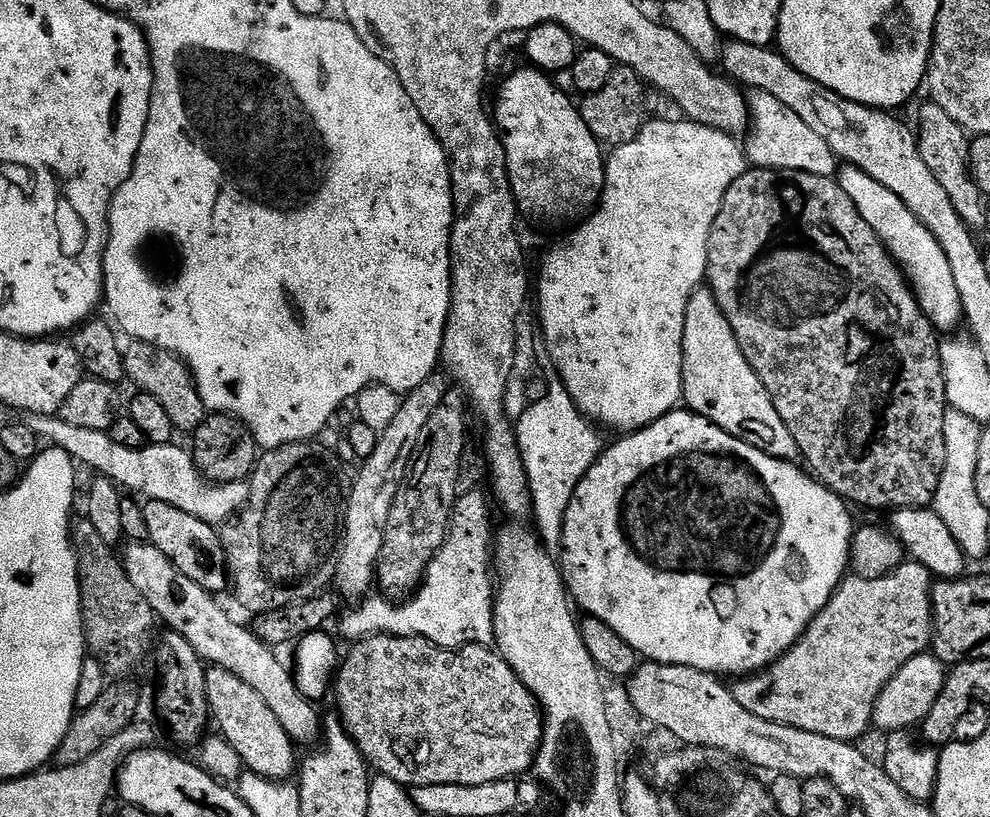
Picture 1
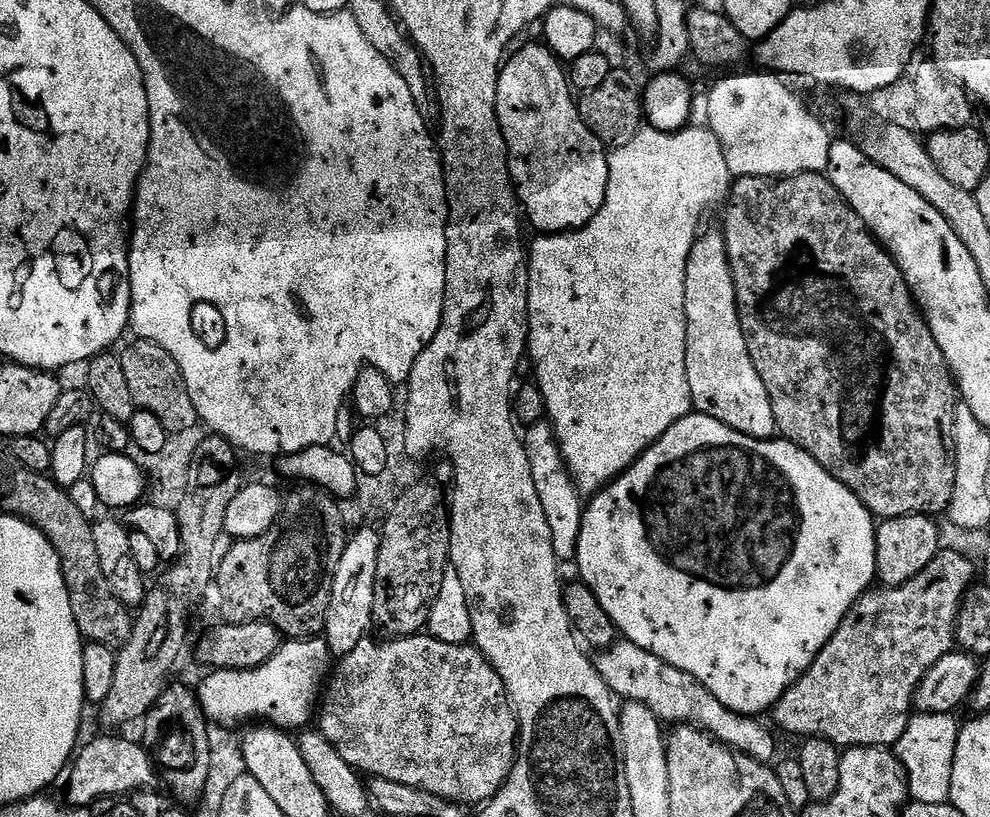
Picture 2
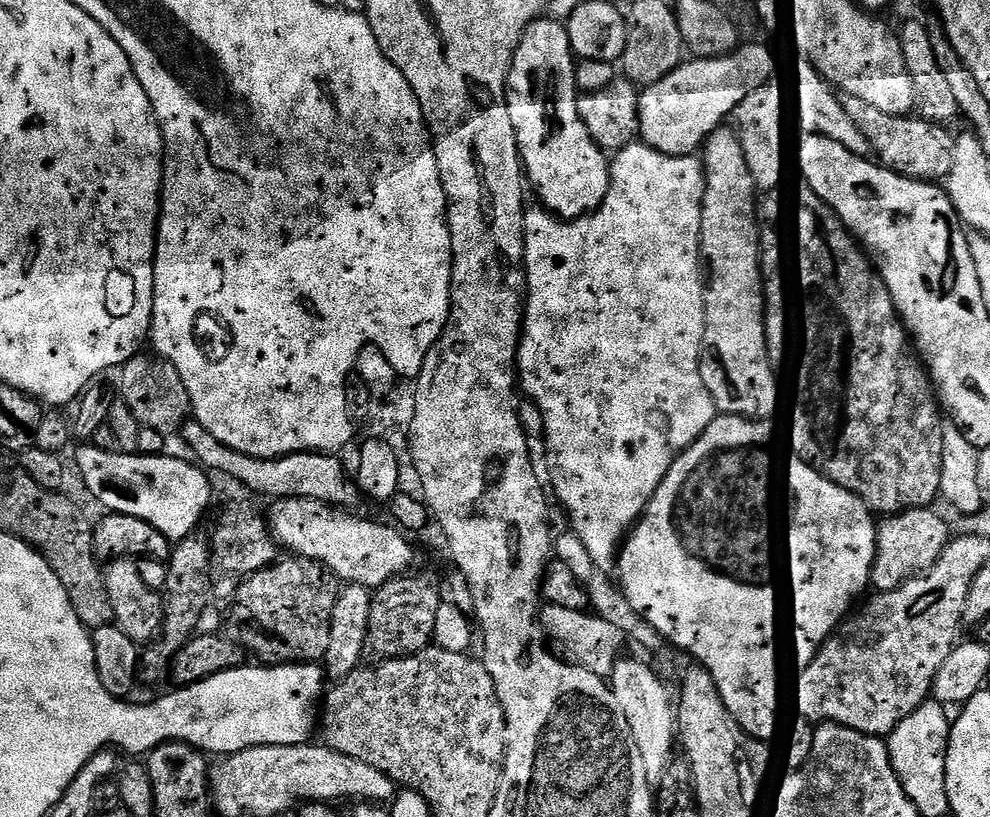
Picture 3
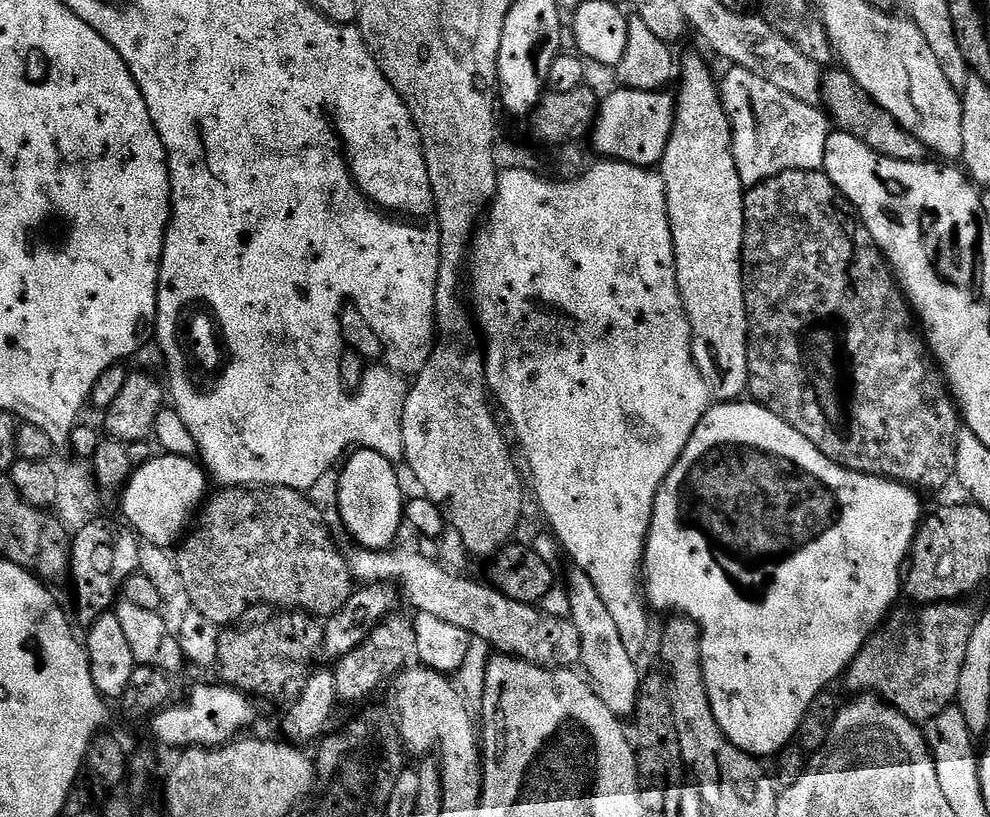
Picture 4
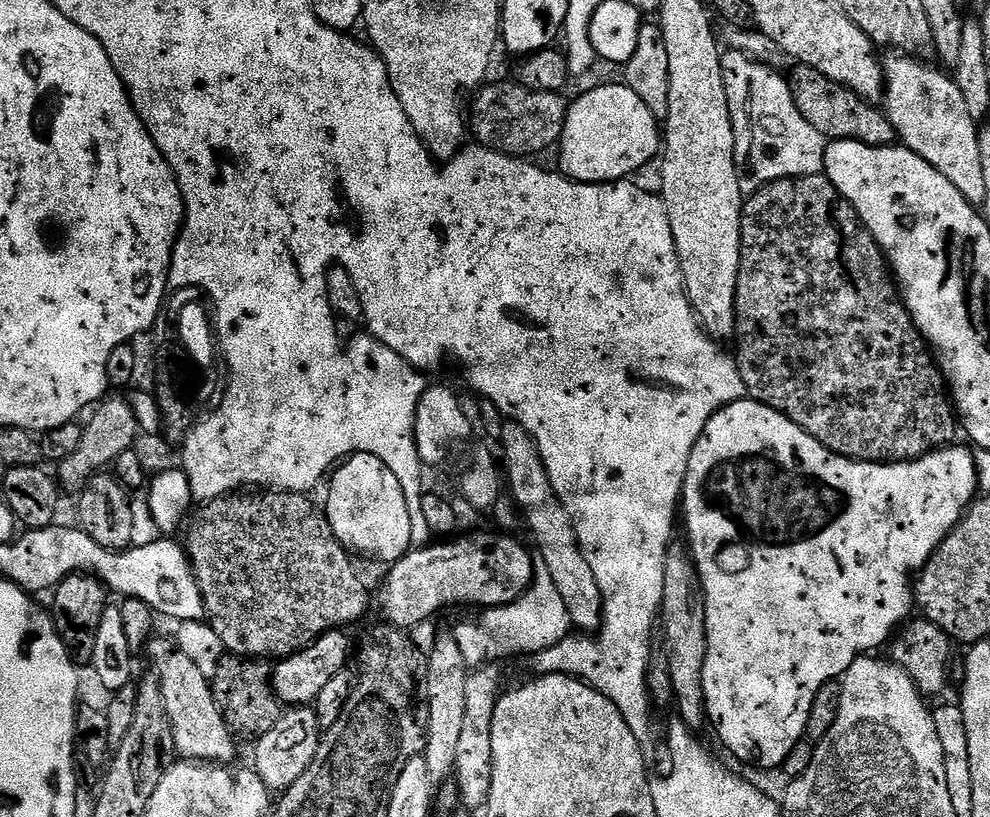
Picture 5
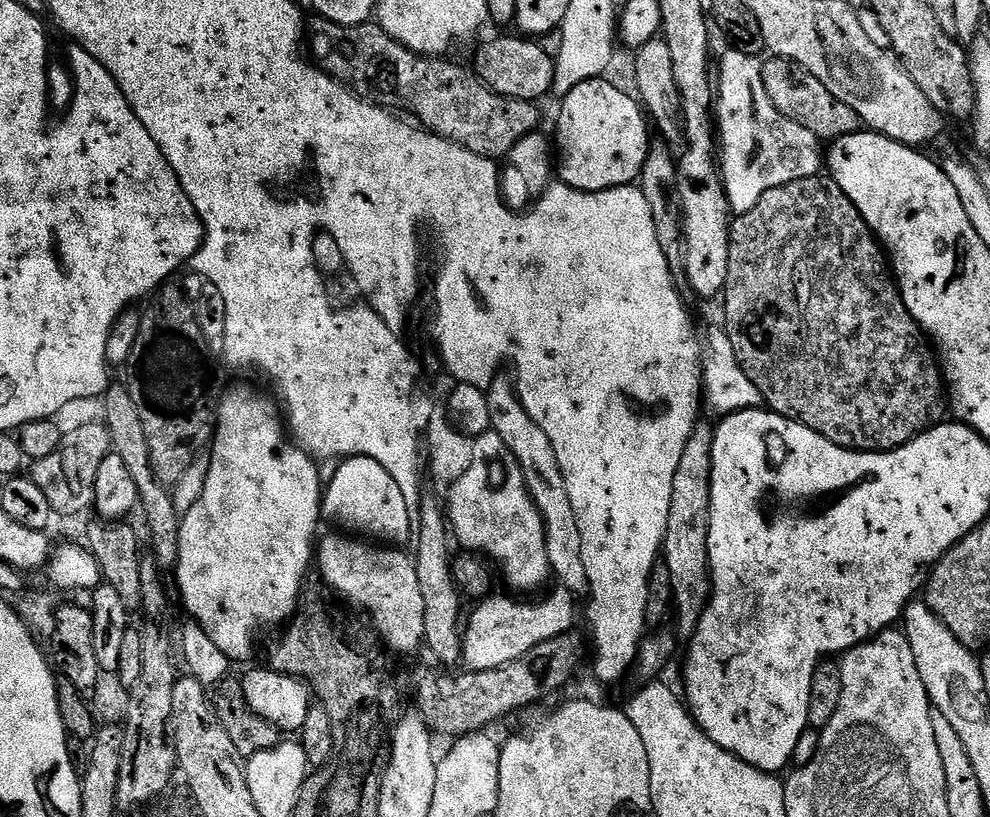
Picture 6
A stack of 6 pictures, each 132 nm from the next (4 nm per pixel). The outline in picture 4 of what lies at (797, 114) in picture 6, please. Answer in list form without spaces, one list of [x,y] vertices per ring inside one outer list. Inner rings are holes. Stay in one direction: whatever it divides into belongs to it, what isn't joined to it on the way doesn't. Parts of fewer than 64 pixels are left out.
[[[845,70],[825,71],[823,77],[824,81],[820,87],[822,108],[839,131],[847,132],[848,135],[858,138],[870,150],[874,150],[886,158],[915,164],[921,163],[925,159],[924,144],[918,142],[918,138],[914,134],[907,132],[889,112],[882,110],[873,102],[866,94],[866,90],[862,90],[862,86],[858,86],[858,82],[854,82],[851,74]]]

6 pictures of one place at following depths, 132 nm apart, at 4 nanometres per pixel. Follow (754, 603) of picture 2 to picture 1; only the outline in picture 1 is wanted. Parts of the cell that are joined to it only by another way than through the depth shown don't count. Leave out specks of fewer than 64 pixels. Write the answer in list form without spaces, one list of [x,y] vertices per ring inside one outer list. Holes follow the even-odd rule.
[[[691,410],[667,412],[658,418],[658,422],[639,432],[621,435],[617,440],[620,441],[609,448],[607,445],[592,463],[584,480],[574,490],[564,515],[558,563],[575,607],[579,611],[581,608],[581,613],[610,626],[610,630],[617,632],[645,661],[654,664],[690,666],[694,670],[710,672],[717,678],[747,678],[769,668],[796,645],[812,619],[828,605],[837,586],[846,578],[852,559],[854,531],[852,516],[848,513],[849,505],[803,467],[795,468],[795,463],[767,456],[762,454],[762,450],[754,450],[754,446],[726,434],[726,430],[714,426]]]

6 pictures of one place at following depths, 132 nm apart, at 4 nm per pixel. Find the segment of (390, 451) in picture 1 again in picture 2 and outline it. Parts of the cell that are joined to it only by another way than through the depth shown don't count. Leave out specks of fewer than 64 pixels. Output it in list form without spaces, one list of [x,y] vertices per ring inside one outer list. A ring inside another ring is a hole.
[[[360,526],[347,537],[342,558],[336,567],[334,582],[328,599],[328,610],[324,613],[323,639],[328,641],[328,650],[333,657],[339,658],[350,654],[358,642],[368,635],[368,628],[373,627],[374,582],[378,570],[378,550],[380,532],[372,526]]]

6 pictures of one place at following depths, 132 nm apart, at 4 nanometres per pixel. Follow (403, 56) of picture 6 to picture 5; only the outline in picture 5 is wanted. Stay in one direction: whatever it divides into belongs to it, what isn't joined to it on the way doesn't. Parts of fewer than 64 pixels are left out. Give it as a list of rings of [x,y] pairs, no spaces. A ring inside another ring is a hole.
[[[519,82],[492,83],[485,83],[470,104],[470,132],[473,137],[476,135],[477,145],[500,152],[503,156],[521,158],[536,158],[539,152],[559,145],[569,105],[561,93],[530,90]]]

